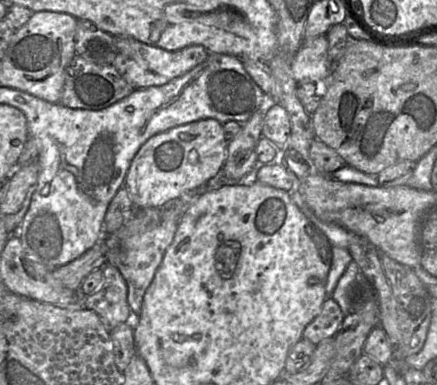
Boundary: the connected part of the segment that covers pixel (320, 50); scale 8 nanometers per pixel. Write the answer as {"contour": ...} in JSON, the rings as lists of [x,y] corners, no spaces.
{"contour":[[[303,32],[303,43],[294,58],[291,69],[296,82],[317,83],[319,81],[326,81],[332,73],[332,63],[329,60],[326,35],[318,36],[313,40],[304,40]]]}

